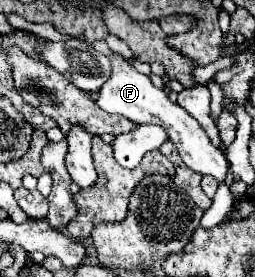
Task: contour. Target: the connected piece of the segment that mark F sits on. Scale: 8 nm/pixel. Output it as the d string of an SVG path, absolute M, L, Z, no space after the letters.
M100 41L100 43L94 43L92 45L98 53L104 53L110 61L112 61L112 75L110 79L104 83L104 87L100 89L100 95L96 99L96 103L108 111L108 113L118 113L118 115L124 115L126 119L138 123L138 125L144 125L144 123L154 123L154 125L160 125L166 129L166 135L168 139L178 147L178 153L182 157L182 161L186 163L186 167L190 167L192 171L196 173L206 173L206 175L212 175L216 177L218 181L224 181L228 177L228 163L226 163L226 157L222 155L222 151L218 147L214 147L206 135L206 131L202 129L202 125L190 117L178 103L172 103L168 99L168 95L154 87L152 81L138 73L124 57L116 55L110 51L110 47L106 45L106 41Z

